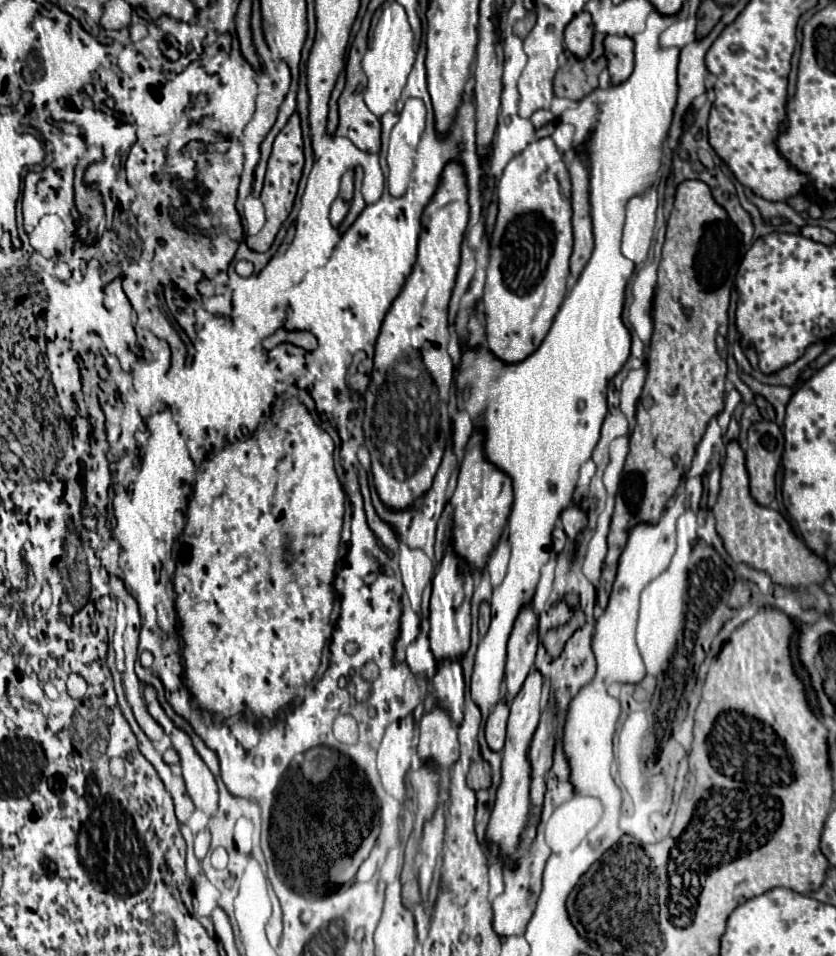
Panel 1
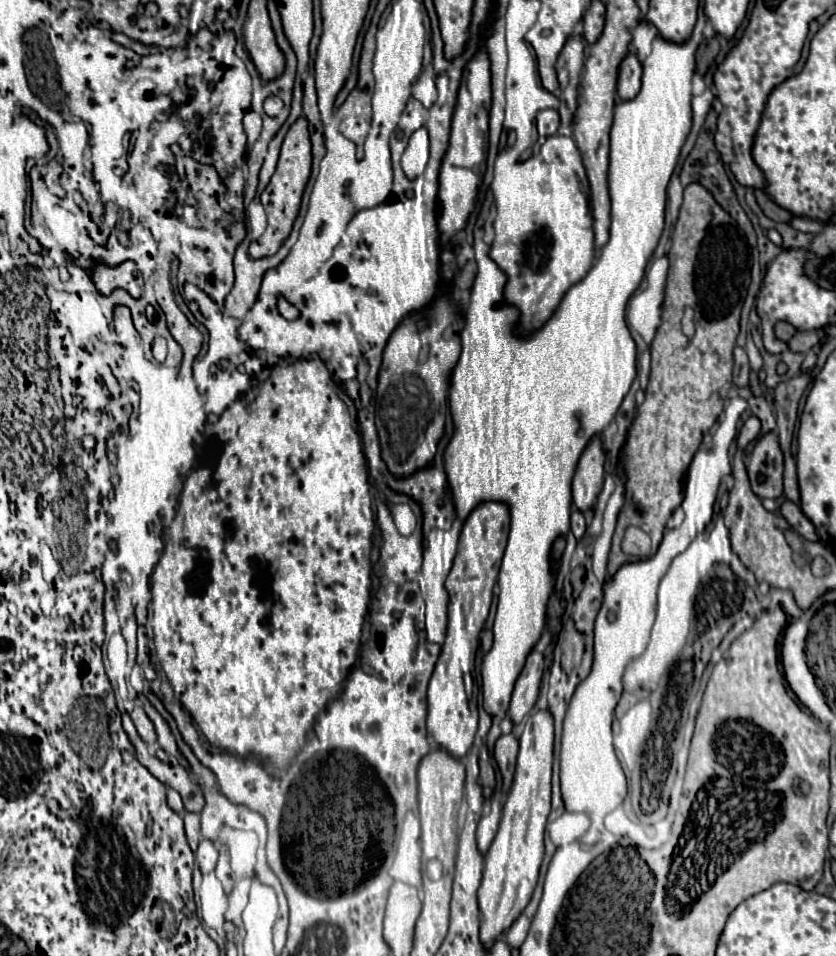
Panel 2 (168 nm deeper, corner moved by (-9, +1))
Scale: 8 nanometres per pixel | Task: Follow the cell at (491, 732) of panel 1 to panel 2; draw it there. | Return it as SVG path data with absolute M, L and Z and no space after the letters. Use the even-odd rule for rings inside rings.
M514 734L500 736L494 748L494 758L498 762L500 774L502 774L502 792L506 794L514 780L514 768L516 768L516 756L518 756L518 740Z

